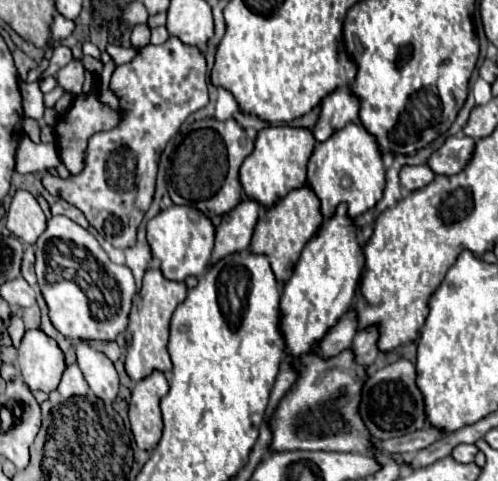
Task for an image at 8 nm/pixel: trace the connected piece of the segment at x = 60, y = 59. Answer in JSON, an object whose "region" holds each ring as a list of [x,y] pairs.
{"region":[[[59,46],[59,48],[55,48],[53,58],[51,58],[49,66],[65,66],[69,60],[71,60],[71,50],[69,50],[69,48]]]}

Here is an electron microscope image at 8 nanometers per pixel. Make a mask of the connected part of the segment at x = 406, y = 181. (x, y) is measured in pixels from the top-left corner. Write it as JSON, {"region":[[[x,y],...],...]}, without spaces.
{"region":[[[403,166],[403,170],[399,172],[399,178],[401,178],[401,186],[413,192],[433,182],[435,174],[433,170],[429,170],[429,166]]]}

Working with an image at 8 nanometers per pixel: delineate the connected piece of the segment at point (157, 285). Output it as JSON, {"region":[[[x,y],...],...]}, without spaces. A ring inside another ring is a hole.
{"region":[[[159,268],[147,270],[143,278],[143,286],[133,298],[133,306],[129,312],[129,326],[127,330],[131,334],[131,344],[127,348],[127,358],[125,358],[125,372],[129,374],[131,380],[143,380],[147,378],[153,370],[159,370],[163,374],[171,372],[171,358],[167,354],[167,340],[169,340],[169,320],[175,312],[175,308],[185,300],[187,288],[183,282],[171,282],[165,280]]]}

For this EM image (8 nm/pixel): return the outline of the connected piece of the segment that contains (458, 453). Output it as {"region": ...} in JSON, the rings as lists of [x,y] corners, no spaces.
{"region":[[[459,444],[459,446],[455,446],[451,456],[461,464],[471,464],[471,462],[475,462],[477,452],[479,452],[479,448],[475,444]]]}

